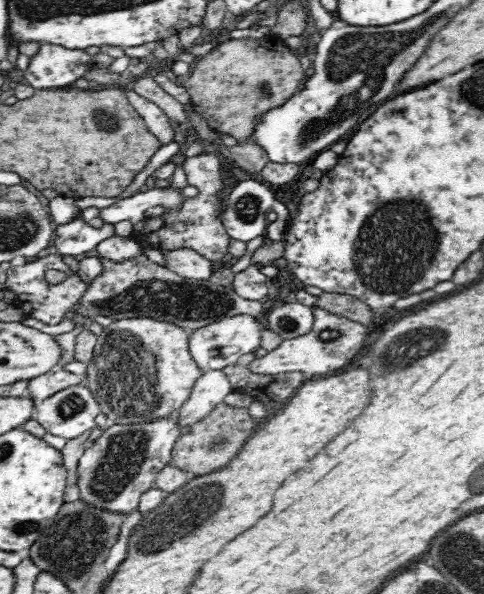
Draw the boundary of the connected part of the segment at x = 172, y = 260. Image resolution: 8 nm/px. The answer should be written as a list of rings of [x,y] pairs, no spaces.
[[[177,248],[177,250],[161,250],[165,258],[167,270],[175,272],[182,278],[209,280],[216,265],[194,250]]]

